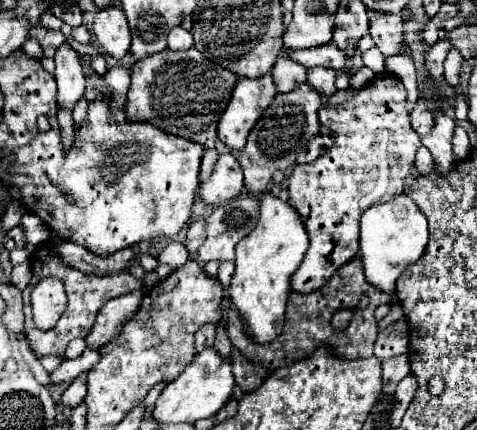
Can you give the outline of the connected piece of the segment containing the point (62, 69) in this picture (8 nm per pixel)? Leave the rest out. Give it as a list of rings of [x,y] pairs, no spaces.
[[[63,43],[55,55],[55,81],[57,81],[57,99],[59,107],[73,109],[85,91],[85,73],[81,65],[81,55],[69,45]]]

